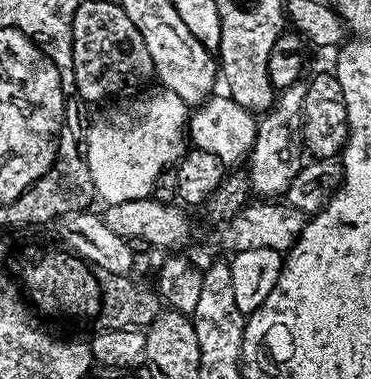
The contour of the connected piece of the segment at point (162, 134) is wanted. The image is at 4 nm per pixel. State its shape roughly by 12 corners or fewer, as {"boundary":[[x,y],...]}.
{"boundary":[[157,91],[89,125],[99,201],[147,199],[183,155],[188,106]]}

